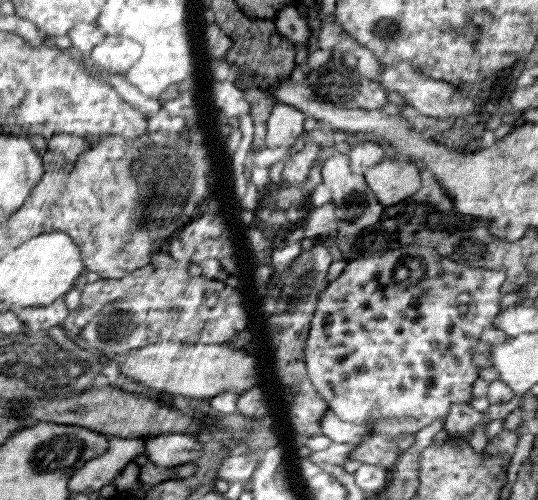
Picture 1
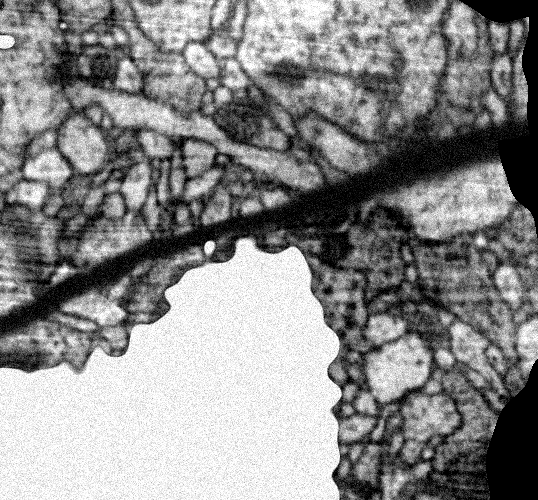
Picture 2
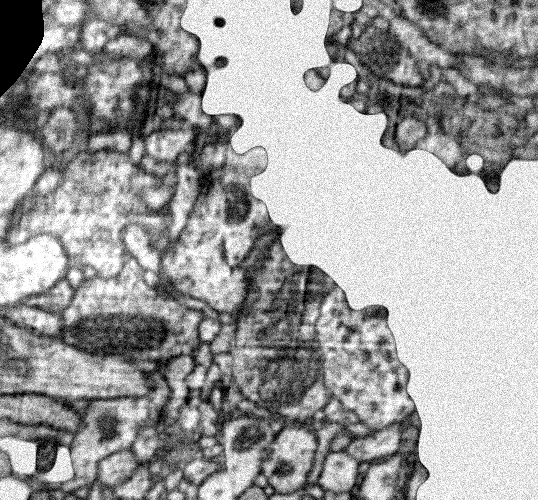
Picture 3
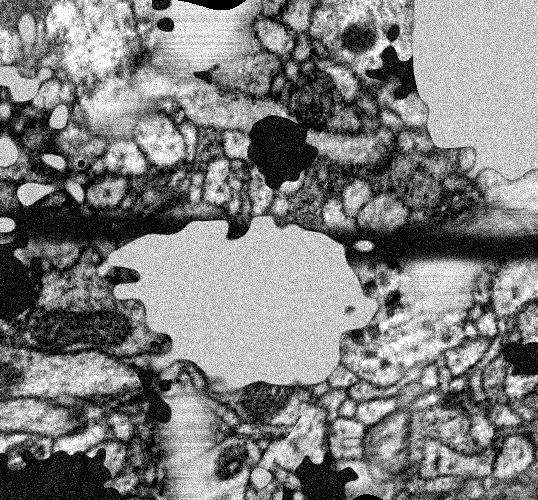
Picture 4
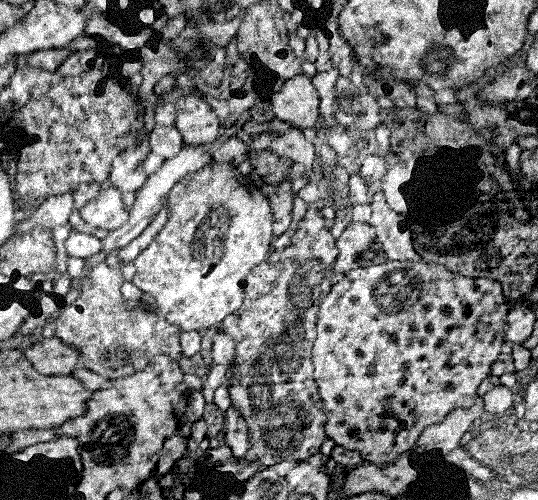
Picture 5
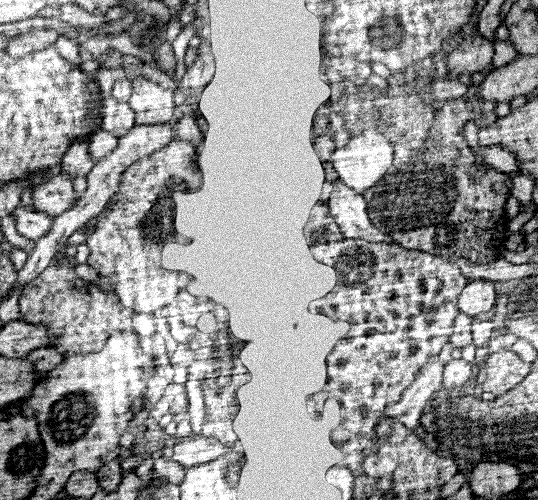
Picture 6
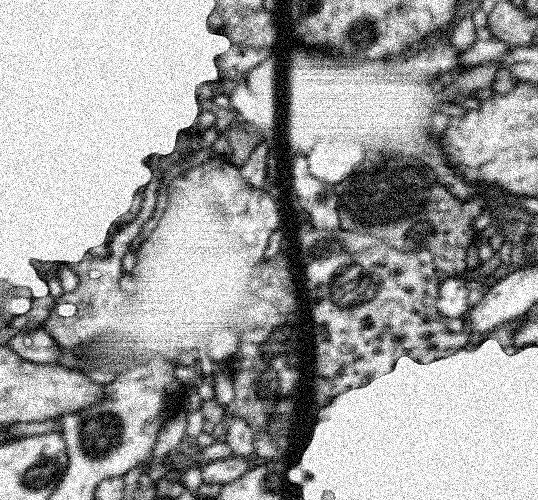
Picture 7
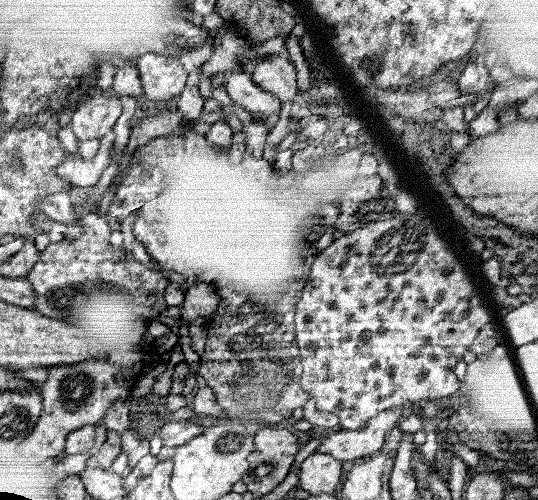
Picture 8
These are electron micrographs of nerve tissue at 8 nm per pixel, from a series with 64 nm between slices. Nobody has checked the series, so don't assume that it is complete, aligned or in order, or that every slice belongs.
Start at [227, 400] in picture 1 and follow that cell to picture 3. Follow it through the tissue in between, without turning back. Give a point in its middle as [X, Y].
[189, 417]

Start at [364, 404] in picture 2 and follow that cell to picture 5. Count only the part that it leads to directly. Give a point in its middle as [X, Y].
[499, 399]

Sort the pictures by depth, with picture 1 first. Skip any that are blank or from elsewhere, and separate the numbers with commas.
1, 2, 4, 3, 8, 7, 5, 6

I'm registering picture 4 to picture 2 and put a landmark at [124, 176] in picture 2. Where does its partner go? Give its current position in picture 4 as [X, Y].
[203, 172]

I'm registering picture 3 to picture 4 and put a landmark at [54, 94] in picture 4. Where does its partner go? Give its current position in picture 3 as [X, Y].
[130, 51]

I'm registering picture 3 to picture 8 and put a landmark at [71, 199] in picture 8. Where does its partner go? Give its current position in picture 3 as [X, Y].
[139, 223]

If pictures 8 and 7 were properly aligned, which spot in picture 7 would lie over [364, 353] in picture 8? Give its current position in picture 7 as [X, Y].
[334, 382]

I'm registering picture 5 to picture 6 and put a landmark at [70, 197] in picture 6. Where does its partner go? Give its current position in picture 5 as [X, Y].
[115, 216]

